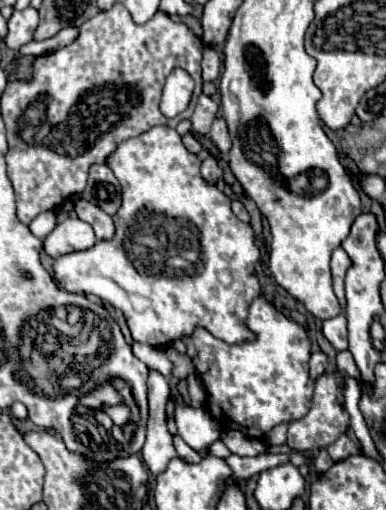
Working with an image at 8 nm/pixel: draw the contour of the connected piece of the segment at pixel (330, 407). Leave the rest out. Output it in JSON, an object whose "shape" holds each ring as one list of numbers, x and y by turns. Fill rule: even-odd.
{"shape":[[324,372,322,376,318,376,316,384,314,384,314,400,312,400,312,408,308,410,308,414,296,422,288,424,288,446,298,450,298,452,306,452,306,450,320,450,330,446,340,434,344,434,350,426,350,414,344,406,344,380,346,374,344,372]]}

